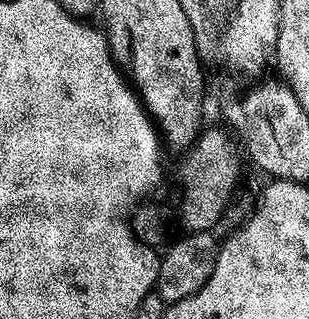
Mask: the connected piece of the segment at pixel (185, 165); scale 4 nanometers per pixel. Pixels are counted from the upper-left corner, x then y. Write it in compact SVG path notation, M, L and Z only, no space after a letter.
M207 127L205 131L199 135L198 139L194 141L194 145L191 148L185 149L184 155L186 156L182 160L182 184L186 189L182 192L182 224L183 229L185 229L186 232L204 232L207 231L207 229L214 230L217 229L218 219L221 218L222 215L226 212L226 207L230 204L230 195L234 192L234 187L238 184L238 152L236 149L234 149L235 141L231 138L232 141L230 141L229 136L221 132L218 128L210 128Z

